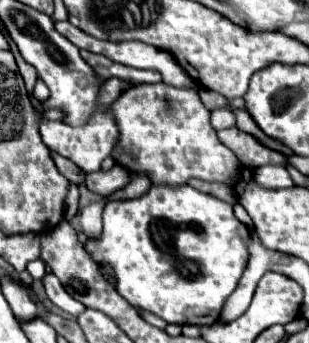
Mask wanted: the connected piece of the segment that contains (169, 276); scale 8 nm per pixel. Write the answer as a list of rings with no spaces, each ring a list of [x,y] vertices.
[[[152,184],[150,190],[146,194],[142,194],[140,198],[132,198],[132,200],[122,200],[122,202],[108,202],[108,206],[104,208],[104,228],[102,228],[102,234],[100,238],[94,238],[94,240],[88,240],[84,244],[84,250],[90,254],[90,258],[98,264],[108,264],[118,280],[118,292],[120,296],[124,296],[132,306],[140,306],[148,312],[152,312],[154,316],[162,318],[164,322],[168,324],[196,324],[196,326],[204,326],[204,324],[214,324],[218,322],[218,316],[220,316],[220,310],[222,310],[222,304],[224,300],[234,292],[242,272],[244,272],[244,266],[248,262],[248,250],[246,250],[246,238],[244,238],[244,232],[248,232],[248,228],[234,216],[232,212],[232,204],[228,202],[222,202],[210,194],[204,194],[204,192],[198,192],[194,190],[192,186],[184,184],[184,186],[168,186],[168,184]]]

